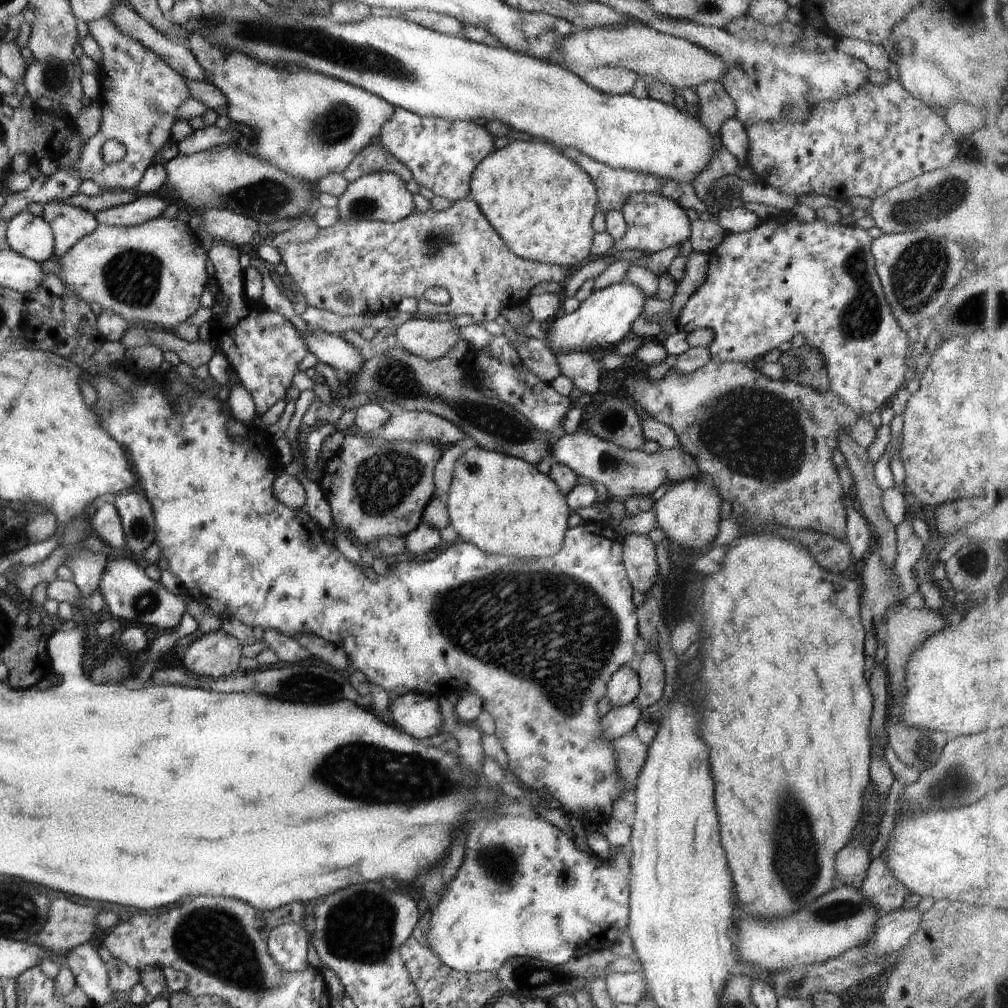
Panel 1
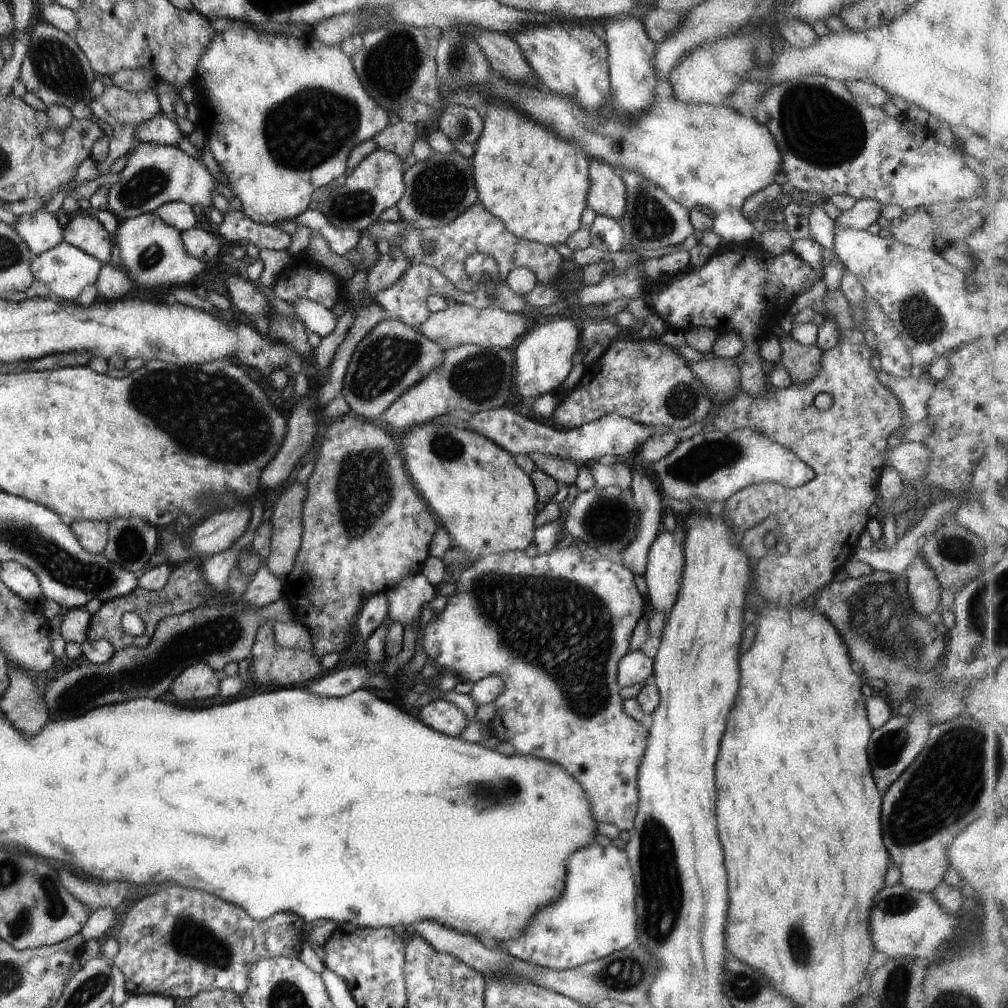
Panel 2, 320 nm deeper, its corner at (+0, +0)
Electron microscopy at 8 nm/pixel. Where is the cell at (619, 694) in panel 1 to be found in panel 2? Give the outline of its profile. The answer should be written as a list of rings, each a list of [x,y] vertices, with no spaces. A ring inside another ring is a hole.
[[[630,651],[618,665],[617,681],[620,688],[640,684],[653,675],[653,662],[643,651]]]

